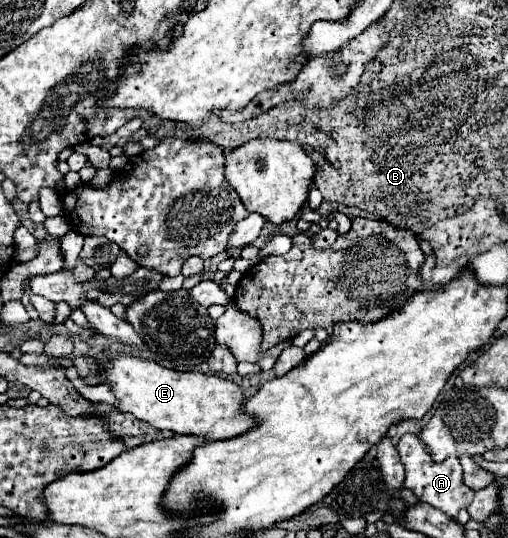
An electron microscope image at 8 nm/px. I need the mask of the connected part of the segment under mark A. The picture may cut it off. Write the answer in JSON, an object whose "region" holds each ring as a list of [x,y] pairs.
{"region":[[[403,435],[397,445],[397,451],[399,451],[401,463],[405,465],[405,487],[411,489],[419,497],[419,501],[429,503],[429,505],[441,509],[443,513],[449,513],[451,517],[455,517],[459,509],[469,507],[469,503],[473,499],[473,489],[465,487],[463,469],[461,469],[461,463],[457,457],[449,457],[443,463],[435,463],[429,455],[427,445],[415,435]]]}

